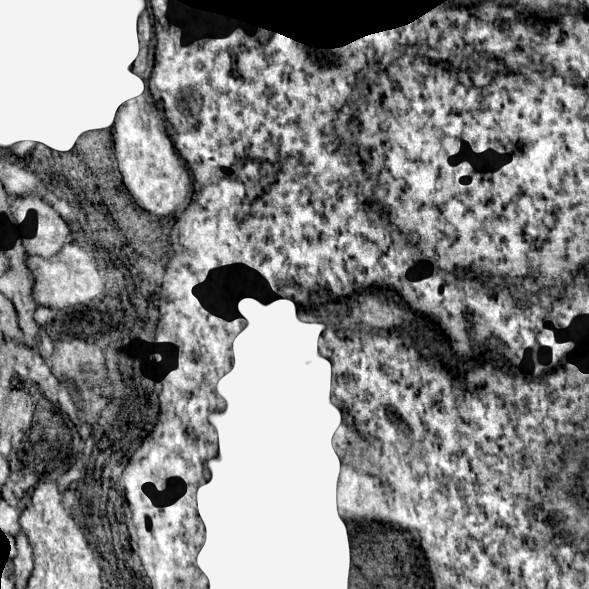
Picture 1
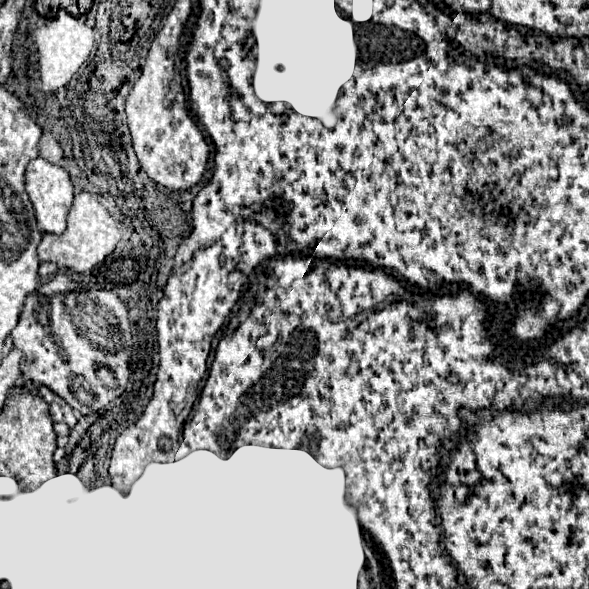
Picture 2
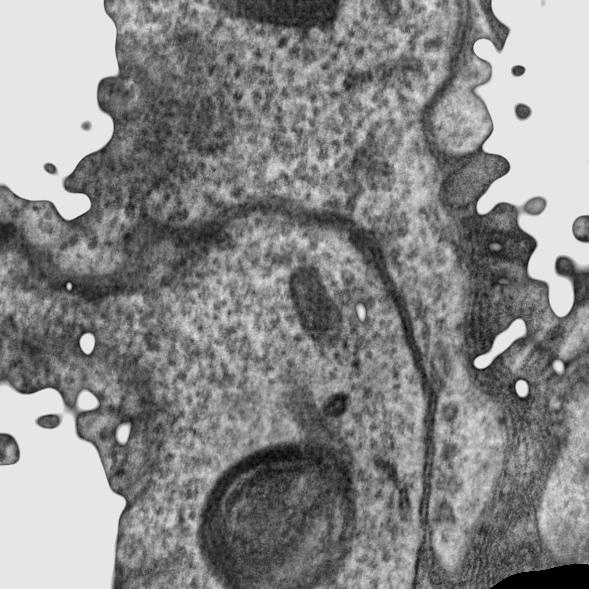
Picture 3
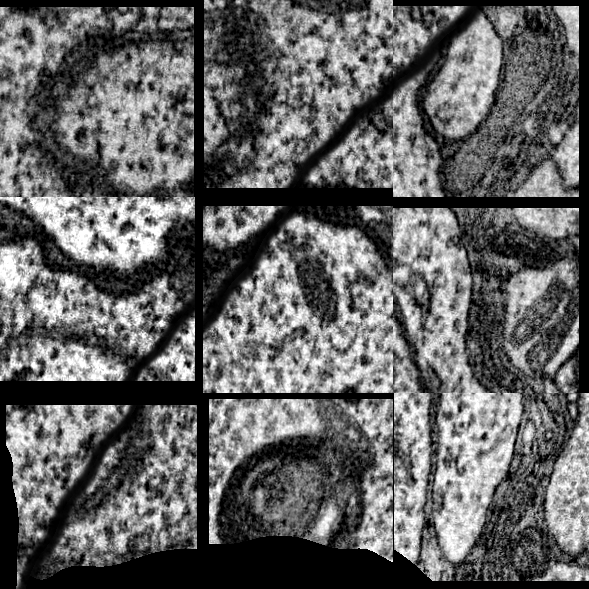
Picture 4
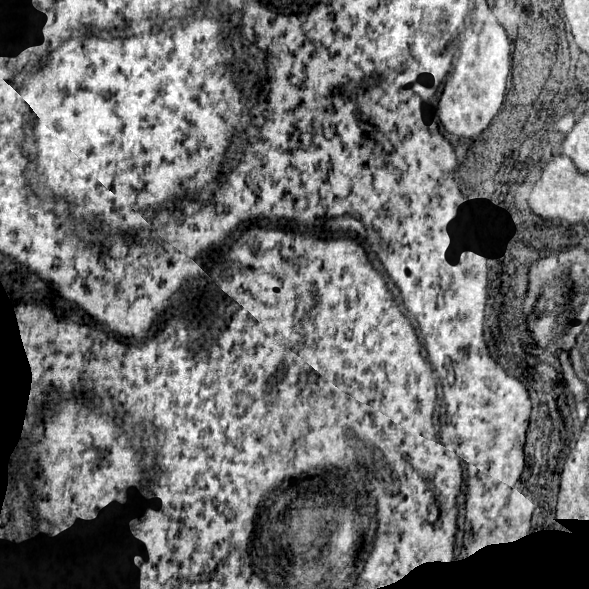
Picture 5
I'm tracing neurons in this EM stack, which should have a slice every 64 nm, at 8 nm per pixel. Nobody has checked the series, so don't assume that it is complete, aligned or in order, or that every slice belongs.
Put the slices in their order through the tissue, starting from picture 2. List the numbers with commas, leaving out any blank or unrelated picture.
2, 3, 4, 5, 1

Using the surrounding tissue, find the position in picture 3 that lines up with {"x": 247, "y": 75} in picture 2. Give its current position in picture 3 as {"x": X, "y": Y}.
{"x": 389, "y": 41}

